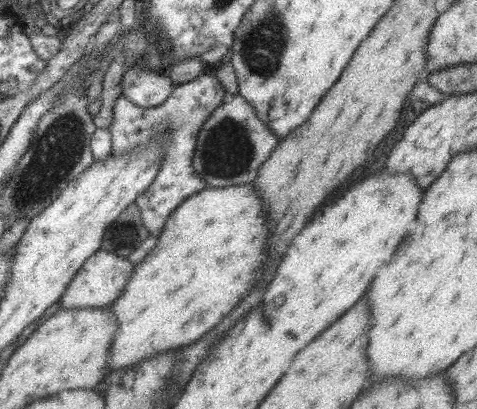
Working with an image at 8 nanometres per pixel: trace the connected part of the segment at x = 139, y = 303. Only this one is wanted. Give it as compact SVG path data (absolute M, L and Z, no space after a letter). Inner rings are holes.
M231 185L221 188L213 188L206 186L203 190L196 192L194 195L188 196L171 214L167 217L161 232L157 236L157 242L155 247L143 257L143 260L133 266L133 272L127 277L127 283L123 287L123 291L119 293L119 297L111 304L111 314L115 316L115 322L117 322L117 332L113 335L111 341L111 347L109 347L109 359L105 363L105 377L115 370L121 370L124 372L126 369L133 369L135 364L139 364L139 360L145 360L145 358L151 358L159 352L167 352L167 350L173 350L177 348L186 347L191 343L197 341L215 327L233 307L239 302L245 295L247 290L251 288L251 284L255 285L257 280L253 280L253 276L257 278L257 272L259 272L259 266L263 262L263 244L265 244L265 214L261 210L261 200L257 196L257 190L253 190L253 186L239 186Z

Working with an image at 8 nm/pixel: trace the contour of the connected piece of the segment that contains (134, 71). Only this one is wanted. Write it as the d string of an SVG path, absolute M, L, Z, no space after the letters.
M131 65L121 77L121 95L139 108L161 104L171 94L173 84L166 72Z

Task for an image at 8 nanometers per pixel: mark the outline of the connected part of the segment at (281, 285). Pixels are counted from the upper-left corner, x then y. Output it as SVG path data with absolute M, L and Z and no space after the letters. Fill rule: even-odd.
M375 172L355 186L347 190L341 198L333 200L333 204L321 208L315 218L295 236L279 260L275 268L275 276L271 278L267 292L263 294L263 316L271 328L279 328L299 340L299 348L307 346L313 338L323 332L331 322L335 322L347 308L351 308L367 290L369 282L377 274L379 266L389 262L395 254L395 248L405 236L405 226L415 220L417 206L421 202L421 192L415 180L407 174L389 176L385 172Z

